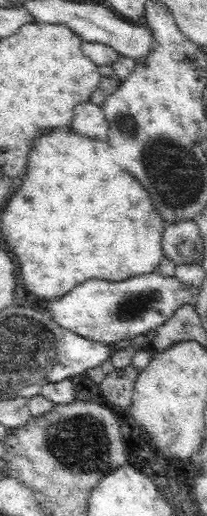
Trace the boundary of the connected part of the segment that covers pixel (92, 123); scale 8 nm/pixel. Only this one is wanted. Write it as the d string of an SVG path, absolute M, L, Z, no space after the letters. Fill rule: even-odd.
M93 103L77 105L71 121L73 131L80 135L90 136L96 140L107 139L108 127L103 116L103 110Z

